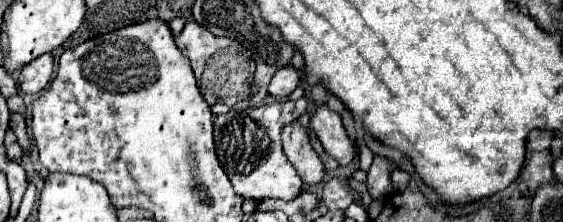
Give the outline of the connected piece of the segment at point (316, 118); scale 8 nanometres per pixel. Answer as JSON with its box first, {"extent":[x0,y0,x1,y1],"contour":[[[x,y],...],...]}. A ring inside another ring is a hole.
{"extent":[311,106,355,166],"contour":[[[319,106],[315,110],[311,116],[311,128],[315,130],[325,152],[333,156],[341,166],[347,166],[355,158],[355,146],[341,124],[341,116],[329,110],[329,106]]]}

